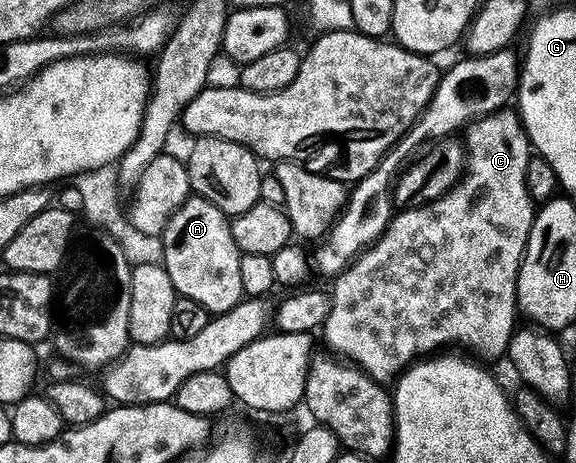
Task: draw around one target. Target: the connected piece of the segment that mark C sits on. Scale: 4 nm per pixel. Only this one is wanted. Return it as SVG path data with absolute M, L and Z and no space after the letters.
M513 110L496 112L492 116L484 117L482 120L469 124L463 136L465 137L463 147L467 153L465 175L461 177L457 185L443 199L436 200L433 204L428 204L422 208L407 208L398 211L394 215L389 229L383 233L381 240L361 253L349 268L337 277L332 285L334 286L333 292L331 291L333 309L323 329L325 340L329 343L328 351L336 354L342 361L360 368L379 384L392 385L422 358L429 358L442 350L452 349L449 348L452 344L466 348L466 350L461 350L480 358L482 361L504 361L506 359L509 343L513 340L514 332L518 331L519 328L519 323L517 324L517 320L519 321L517 279L527 250L527 242L531 238L531 226L535 215L535 205L527 190L527 166L531 159L529 136L525 132L525 123L521 120L520 115L516 111L511 111Z

